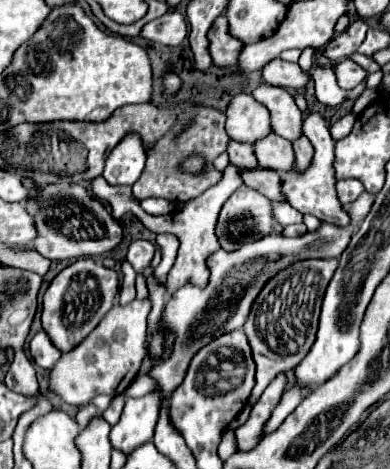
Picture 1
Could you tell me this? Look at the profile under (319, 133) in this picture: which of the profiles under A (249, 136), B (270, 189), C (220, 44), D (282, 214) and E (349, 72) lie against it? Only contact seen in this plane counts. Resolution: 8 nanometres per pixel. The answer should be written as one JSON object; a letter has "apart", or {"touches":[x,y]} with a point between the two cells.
{"A":"apart","B":{"touches":[280,187]},"C":"apart","D":{"touches":[293,207]},"E":"apart"}

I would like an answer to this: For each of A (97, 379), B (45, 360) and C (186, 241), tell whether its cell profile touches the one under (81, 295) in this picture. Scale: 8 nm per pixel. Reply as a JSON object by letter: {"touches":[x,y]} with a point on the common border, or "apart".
{"A":{"touches":[91,331]},"B":{"touches":[52,341]},"C":"apart"}

